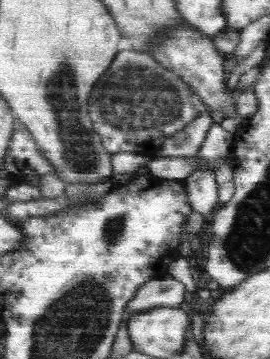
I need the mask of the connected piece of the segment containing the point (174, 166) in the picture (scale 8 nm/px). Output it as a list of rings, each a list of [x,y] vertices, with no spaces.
[[[195,156],[153,157],[147,163],[147,169],[152,176],[169,180],[187,180],[198,168],[207,167],[211,172],[219,170],[224,165],[224,156],[216,161],[204,161]]]

